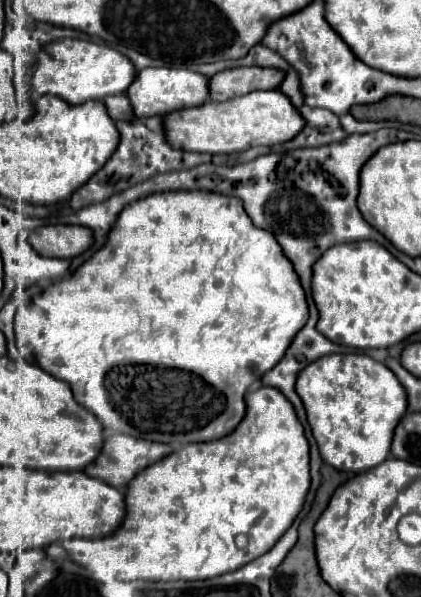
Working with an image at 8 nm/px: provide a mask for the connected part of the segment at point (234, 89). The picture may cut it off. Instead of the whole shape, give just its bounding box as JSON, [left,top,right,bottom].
[209,67,285,101]

